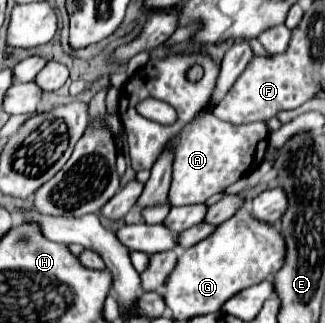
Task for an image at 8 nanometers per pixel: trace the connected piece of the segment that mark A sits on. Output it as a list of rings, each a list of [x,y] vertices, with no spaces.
[[[209,113],[185,125],[185,129],[173,141],[169,141],[169,145],[175,145],[173,181],[169,191],[171,207],[205,203],[215,193],[225,191],[229,185],[237,183],[241,177],[257,169],[257,165],[263,161],[267,153],[269,127],[265,121],[231,125],[219,121]]]

